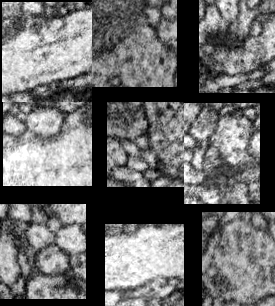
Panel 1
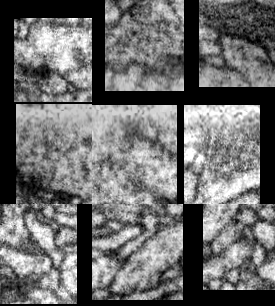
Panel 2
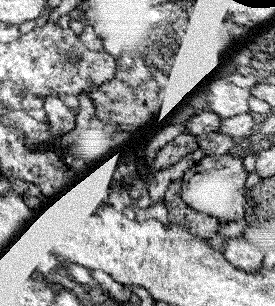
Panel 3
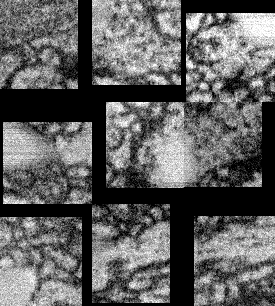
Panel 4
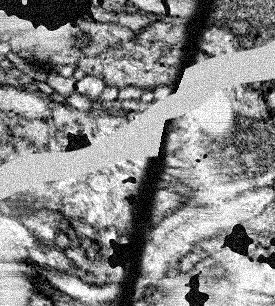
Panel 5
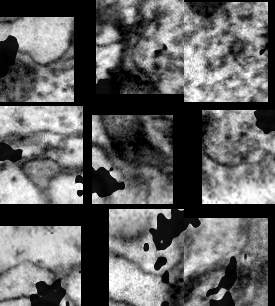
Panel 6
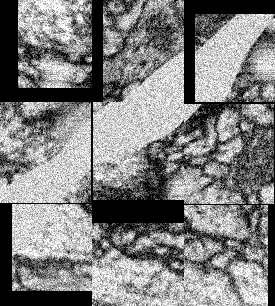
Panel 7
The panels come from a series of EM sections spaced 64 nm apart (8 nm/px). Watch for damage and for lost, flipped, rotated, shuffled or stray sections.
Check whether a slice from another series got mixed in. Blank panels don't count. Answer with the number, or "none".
6

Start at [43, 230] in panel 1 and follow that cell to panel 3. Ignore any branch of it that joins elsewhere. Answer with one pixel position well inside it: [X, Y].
[237, 127]

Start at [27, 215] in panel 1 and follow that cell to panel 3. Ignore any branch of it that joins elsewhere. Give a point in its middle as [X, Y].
[259, 107]

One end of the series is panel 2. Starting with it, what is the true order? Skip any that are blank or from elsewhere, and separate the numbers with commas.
2, 5, 4, 7, 3, 1

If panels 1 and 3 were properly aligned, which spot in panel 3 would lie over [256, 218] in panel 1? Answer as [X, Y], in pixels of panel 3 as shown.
[32, 25]

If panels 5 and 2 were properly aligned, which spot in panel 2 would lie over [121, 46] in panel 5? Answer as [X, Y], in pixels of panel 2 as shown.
[113, 33]

